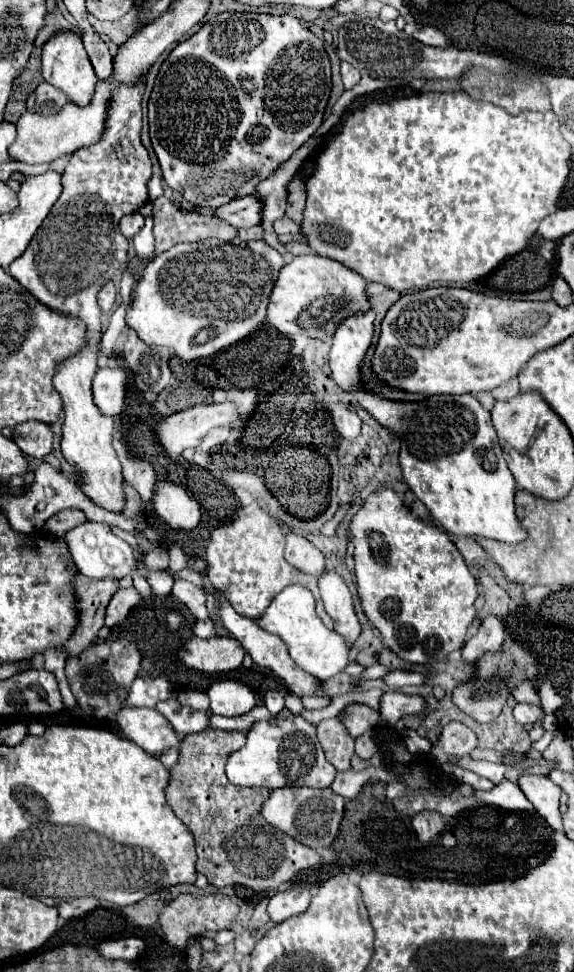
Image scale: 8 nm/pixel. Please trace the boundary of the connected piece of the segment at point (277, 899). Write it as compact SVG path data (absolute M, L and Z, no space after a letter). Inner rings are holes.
M295 886L283 892L277 892L271 900L269 900L269 916L275 924L291 918L291 916L299 916L309 908L309 888L305 886Z

